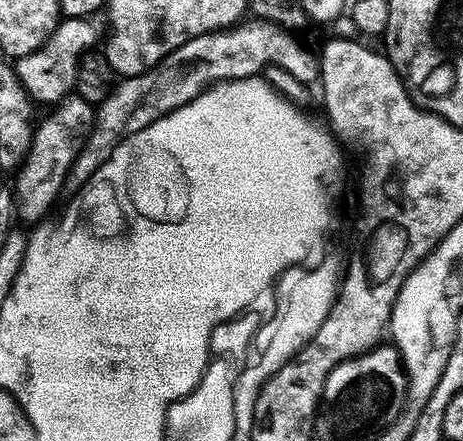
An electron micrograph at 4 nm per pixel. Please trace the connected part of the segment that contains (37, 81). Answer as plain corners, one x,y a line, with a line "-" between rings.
86,18
59,19
53,34
35,52
17,57
18,81
25,86
31,101
39,105
42,103
54,106
71,95
78,79
78,70
83,55
97,45
94,43
98,40
98,32
90,23
91,21

